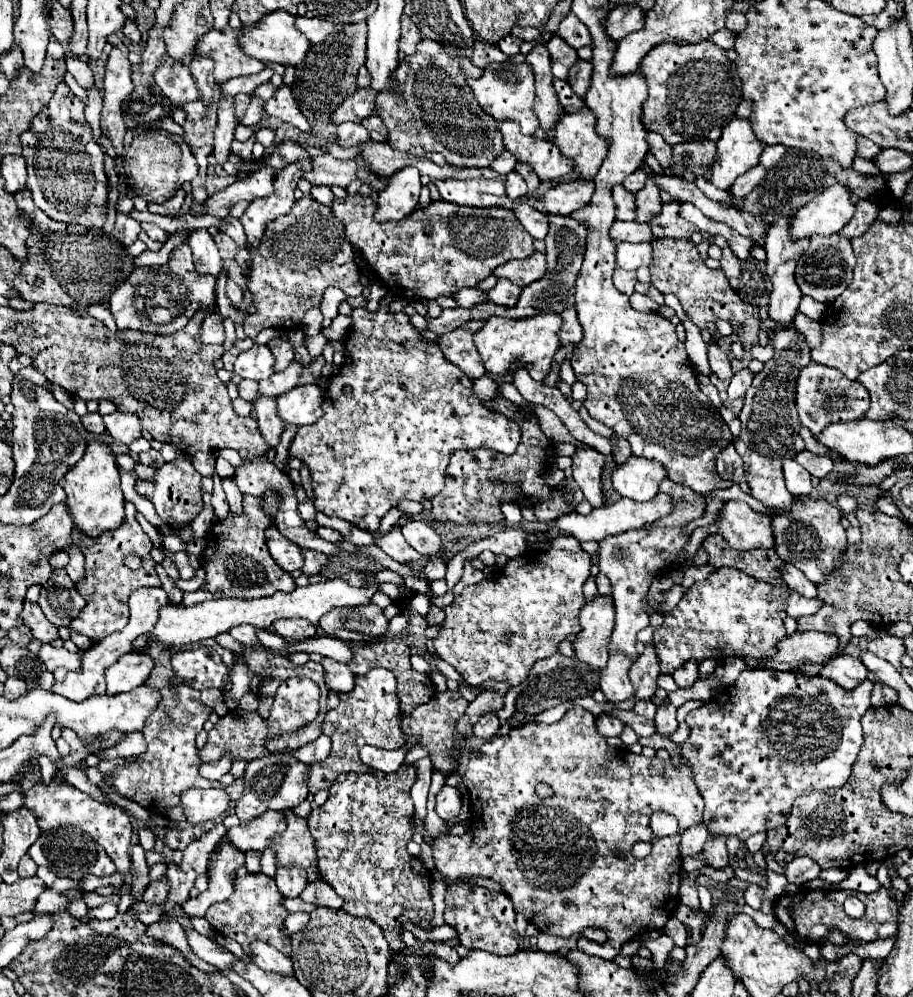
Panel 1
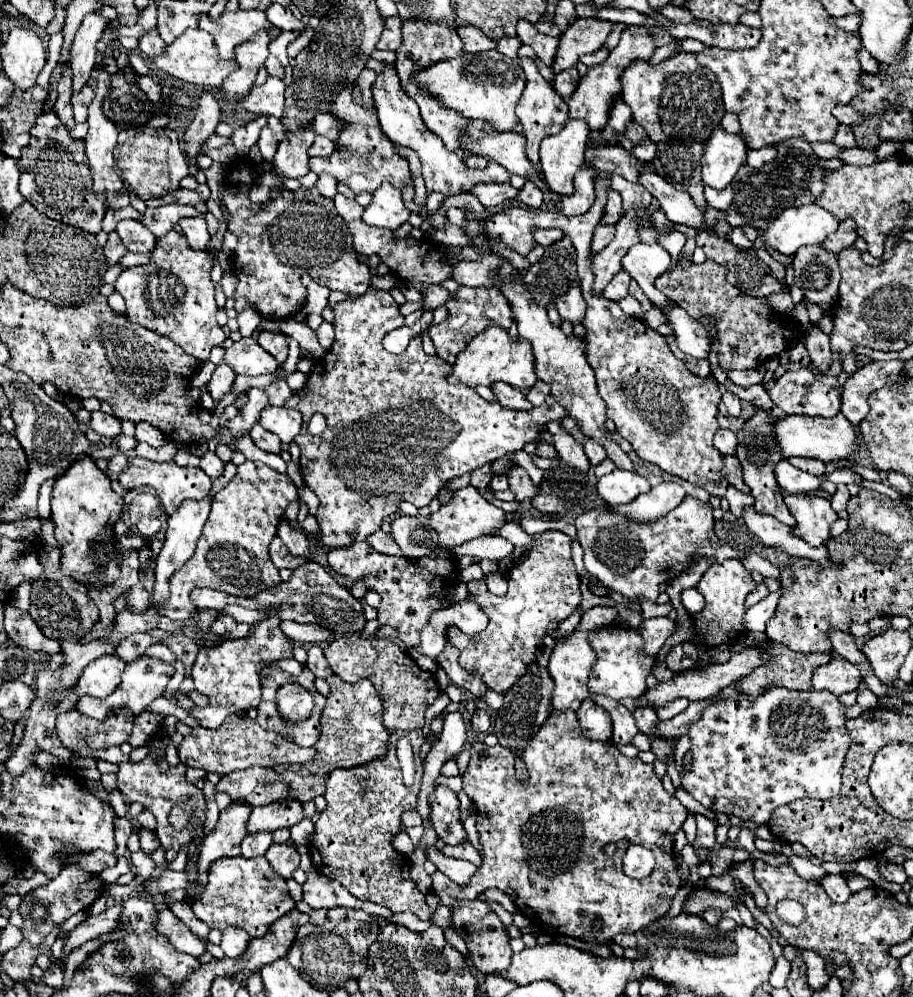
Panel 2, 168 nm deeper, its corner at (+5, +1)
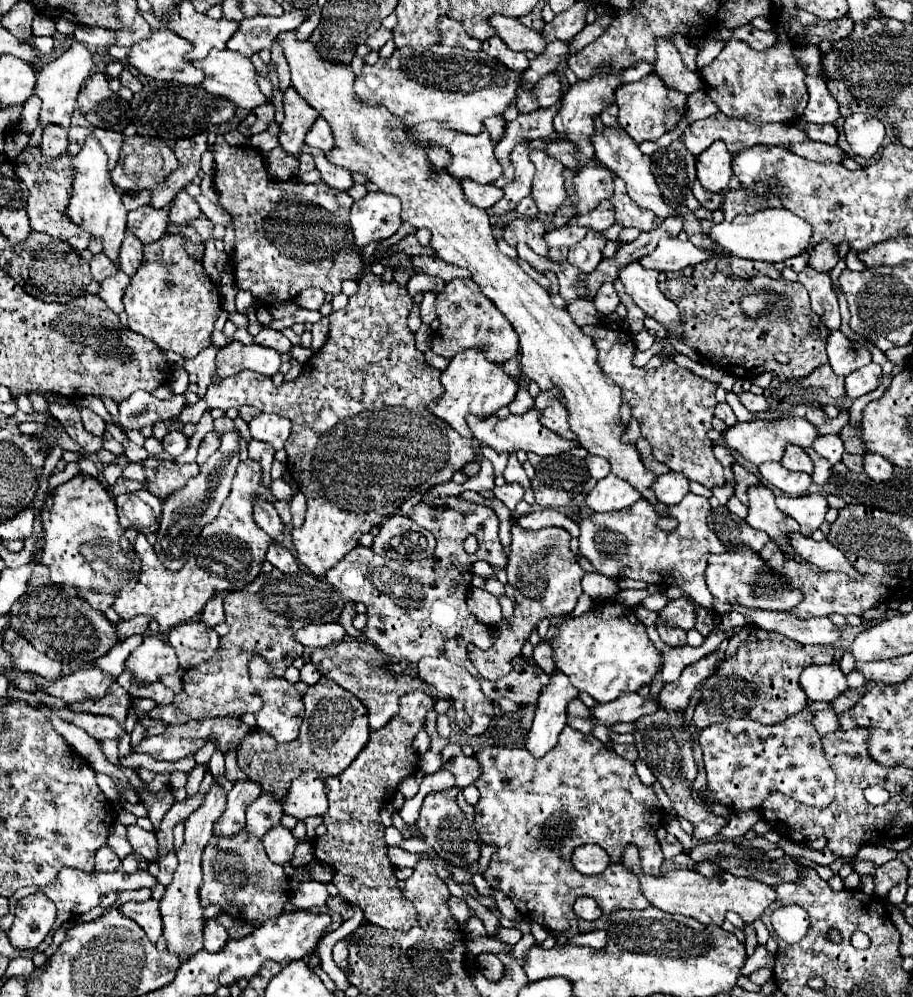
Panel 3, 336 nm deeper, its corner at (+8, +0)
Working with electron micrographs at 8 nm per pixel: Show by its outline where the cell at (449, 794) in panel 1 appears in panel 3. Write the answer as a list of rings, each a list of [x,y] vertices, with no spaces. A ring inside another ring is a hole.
[[[451,787],[447,791],[439,791],[439,793],[429,793],[423,799],[423,807],[417,819],[417,827],[421,829],[421,835],[425,839],[425,843],[435,849],[439,853],[439,857],[447,859],[453,865],[461,865],[461,867],[469,867],[473,861],[479,859],[479,835],[477,831],[467,823],[465,813],[459,809],[457,801],[457,789]]]

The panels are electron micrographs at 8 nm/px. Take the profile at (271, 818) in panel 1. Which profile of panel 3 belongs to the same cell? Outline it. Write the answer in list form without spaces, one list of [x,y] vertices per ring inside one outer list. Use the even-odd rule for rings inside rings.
[[[305,771],[301,777],[297,777],[287,791],[287,795],[281,799],[281,807],[285,815],[291,815],[295,819],[307,819],[311,815],[325,815],[327,811],[327,797],[325,797],[325,785],[317,777],[315,771]]]

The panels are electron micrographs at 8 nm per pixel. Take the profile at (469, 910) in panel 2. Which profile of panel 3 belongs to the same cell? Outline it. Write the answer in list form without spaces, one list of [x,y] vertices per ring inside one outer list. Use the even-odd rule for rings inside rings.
[[[481,953],[477,957],[477,965],[479,965],[479,971],[491,979],[491,981],[499,981],[503,977],[503,963],[499,961],[499,957],[495,957],[493,953]]]

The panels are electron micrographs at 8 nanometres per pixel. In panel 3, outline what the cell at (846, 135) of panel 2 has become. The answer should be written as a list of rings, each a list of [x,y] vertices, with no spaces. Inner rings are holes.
[[[809,125],[809,129],[805,131],[807,137],[811,137],[813,141],[821,141],[821,143],[827,143],[827,145],[835,145],[837,143],[837,129],[833,125]]]

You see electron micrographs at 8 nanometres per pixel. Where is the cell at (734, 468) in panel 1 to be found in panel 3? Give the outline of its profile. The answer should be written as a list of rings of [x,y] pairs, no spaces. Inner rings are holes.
[[[733,463],[733,475],[735,475],[735,497],[741,499],[741,503],[747,505],[747,487],[751,485],[759,485],[759,479],[749,473],[745,467],[741,467],[739,463]]]

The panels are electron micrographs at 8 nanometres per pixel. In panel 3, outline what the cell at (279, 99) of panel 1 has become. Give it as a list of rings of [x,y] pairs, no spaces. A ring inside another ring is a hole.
[[[211,49],[207,59],[193,61],[193,65],[203,69],[203,73],[205,73],[203,87],[209,93],[215,93],[215,95],[219,95],[223,99],[229,99],[241,109],[255,109],[255,107],[267,103],[267,97],[261,93],[261,89],[257,85],[257,71],[255,71],[253,63],[251,63],[251,59],[247,59],[247,57],[239,55],[239,53],[233,53],[229,49],[225,49],[225,51]]]

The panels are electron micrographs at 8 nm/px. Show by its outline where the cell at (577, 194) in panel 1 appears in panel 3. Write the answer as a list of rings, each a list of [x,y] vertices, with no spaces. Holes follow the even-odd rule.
[[[585,165],[573,177],[575,201],[573,209],[583,215],[595,209],[595,205],[603,199],[609,199],[613,193],[613,173],[605,167]]]

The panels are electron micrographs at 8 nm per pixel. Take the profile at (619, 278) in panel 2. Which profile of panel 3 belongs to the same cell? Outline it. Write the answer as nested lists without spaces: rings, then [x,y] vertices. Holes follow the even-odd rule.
[[[603,283],[595,295],[595,307],[601,315],[609,315],[615,311],[615,307],[619,305],[619,295],[613,287],[613,283]]]

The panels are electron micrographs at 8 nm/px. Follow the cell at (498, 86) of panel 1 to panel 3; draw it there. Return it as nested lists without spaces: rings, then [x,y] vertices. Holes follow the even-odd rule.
[[[401,47],[395,49],[389,61],[377,61],[373,67],[365,65],[363,73],[355,79],[355,93],[365,103],[385,105],[391,113],[399,117],[407,117],[413,125],[421,121],[447,121],[453,129],[463,133],[477,135],[485,131],[485,119],[503,115],[511,101],[515,99],[515,91],[519,87],[519,73],[505,67],[501,61],[489,57],[485,51],[467,51],[463,47]]]

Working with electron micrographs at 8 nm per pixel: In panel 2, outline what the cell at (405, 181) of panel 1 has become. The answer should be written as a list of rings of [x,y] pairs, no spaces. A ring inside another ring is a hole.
[[[382,184],[374,192],[372,202],[364,208],[362,220],[368,226],[396,230],[408,220],[408,216],[410,216],[410,212],[404,206],[400,188],[394,188],[392,184]]]

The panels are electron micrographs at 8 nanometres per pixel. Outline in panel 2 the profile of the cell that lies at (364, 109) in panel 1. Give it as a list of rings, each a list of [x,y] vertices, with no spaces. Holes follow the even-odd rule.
[[[322,114],[322,116],[316,116],[314,118],[314,130],[320,136],[326,136],[330,140],[336,140],[338,134],[340,134],[340,130],[342,130],[342,124],[332,114]]]

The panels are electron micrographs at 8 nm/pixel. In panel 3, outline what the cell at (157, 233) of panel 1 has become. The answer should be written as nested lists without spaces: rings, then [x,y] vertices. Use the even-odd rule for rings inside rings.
[[[125,233],[123,245],[119,249],[119,261],[121,261],[121,271],[125,271],[127,275],[133,275],[141,261],[143,261],[143,243],[135,237],[135,233]]]

